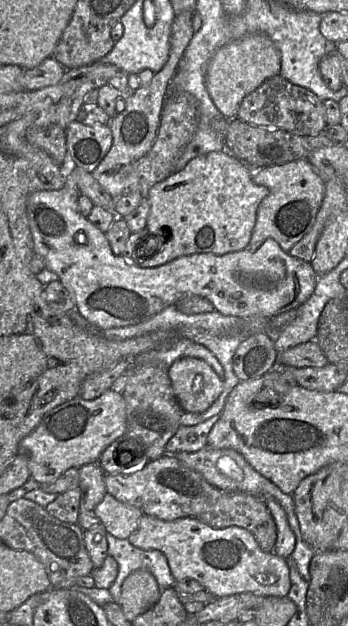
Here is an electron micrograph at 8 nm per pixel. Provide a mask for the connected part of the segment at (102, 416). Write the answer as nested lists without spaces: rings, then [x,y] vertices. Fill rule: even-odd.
[[[107,390],[97,398],[84,400],[77,396],[51,410],[41,423],[20,442],[20,453],[26,455],[30,478],[41,485],[54,482],[70,468],[98,462],[102,452],[126,430],[126,404],[122,393]]]

